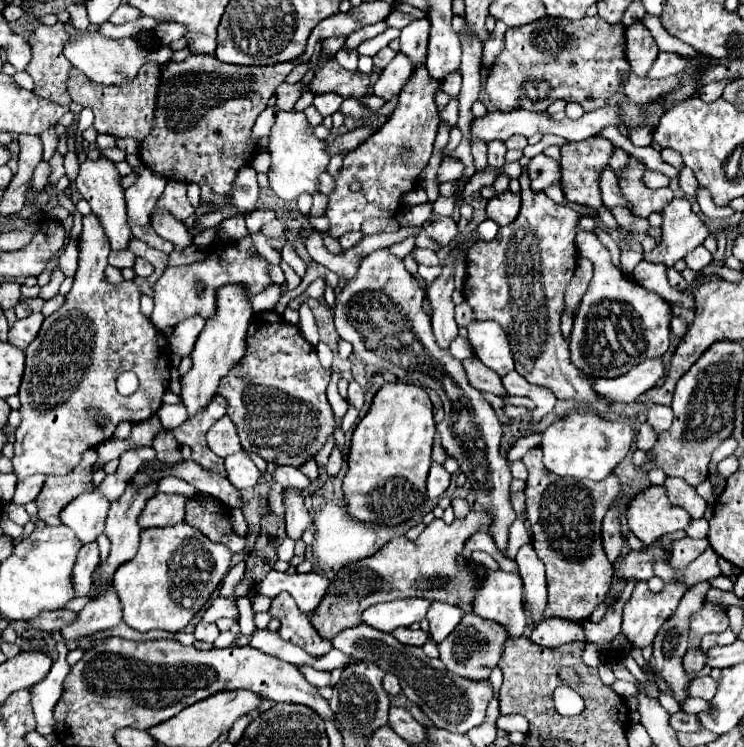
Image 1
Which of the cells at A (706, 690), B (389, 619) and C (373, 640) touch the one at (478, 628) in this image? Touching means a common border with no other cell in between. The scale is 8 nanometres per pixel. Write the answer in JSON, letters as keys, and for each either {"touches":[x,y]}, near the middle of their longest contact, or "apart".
{"A":"apart","B":"apart","C":{"touches":[459,675]}}

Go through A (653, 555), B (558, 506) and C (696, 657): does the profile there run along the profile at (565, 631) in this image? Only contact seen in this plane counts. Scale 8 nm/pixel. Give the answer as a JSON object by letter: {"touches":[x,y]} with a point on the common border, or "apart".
{"A":"apart","B":{"touches":[562,618]},"C":"apart"}

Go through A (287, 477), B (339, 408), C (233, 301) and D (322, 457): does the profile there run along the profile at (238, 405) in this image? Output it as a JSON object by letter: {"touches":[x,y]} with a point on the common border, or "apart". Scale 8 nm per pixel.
{"A":{"touches":[289,465]},"B":{"touches":[327,398]},"C":{"touches":[246,335]},"D":{"touches":[323,446]}}

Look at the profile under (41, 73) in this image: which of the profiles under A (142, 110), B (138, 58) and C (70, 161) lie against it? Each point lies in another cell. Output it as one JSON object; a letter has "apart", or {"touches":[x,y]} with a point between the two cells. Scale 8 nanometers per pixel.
{"A":{"touches":[67,86]},"B":{"touches":[65,55]},"C":"apart"}

